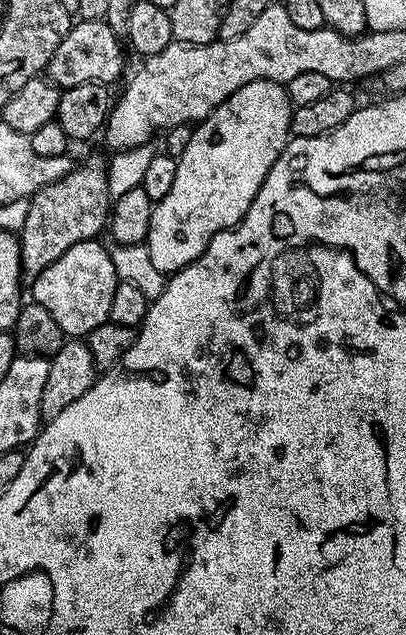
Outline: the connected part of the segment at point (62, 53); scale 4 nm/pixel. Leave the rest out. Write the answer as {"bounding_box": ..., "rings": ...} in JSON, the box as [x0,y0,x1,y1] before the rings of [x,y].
{"bounding_box":[45,19,123,88],"rings":[[[106,19],[79,20],[72,23],[71,29],[61,38],[61,46],[53,54],[45,69],[46,79],[56,88],[85,86],[85,82],[114,85],[114,80],[123,72],[123,48],[120,37],[107,25]]]}

